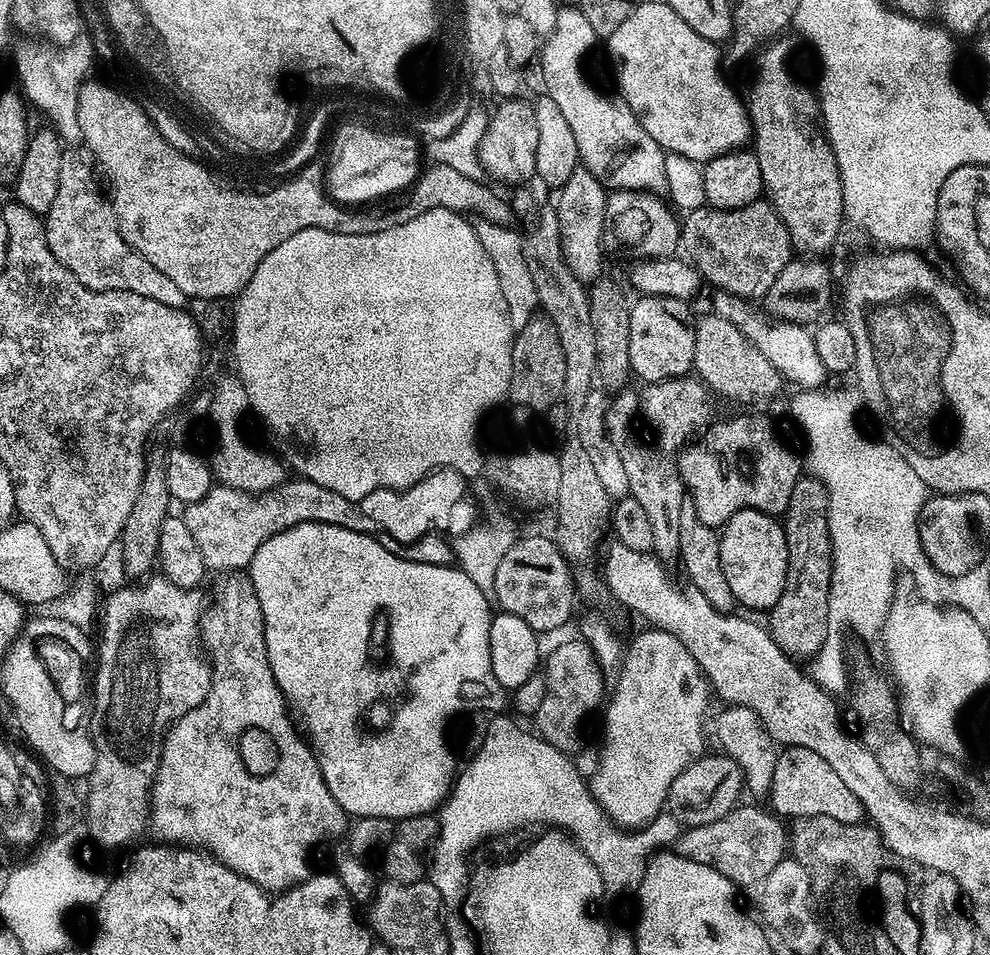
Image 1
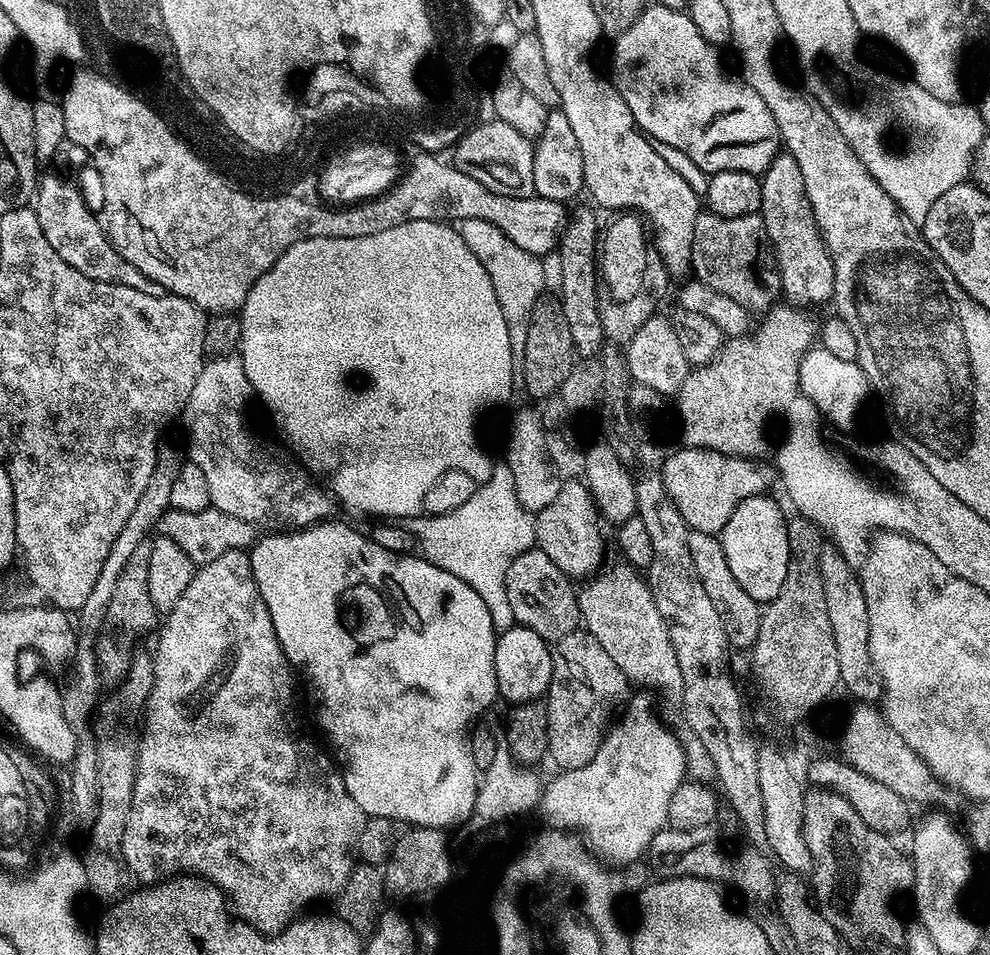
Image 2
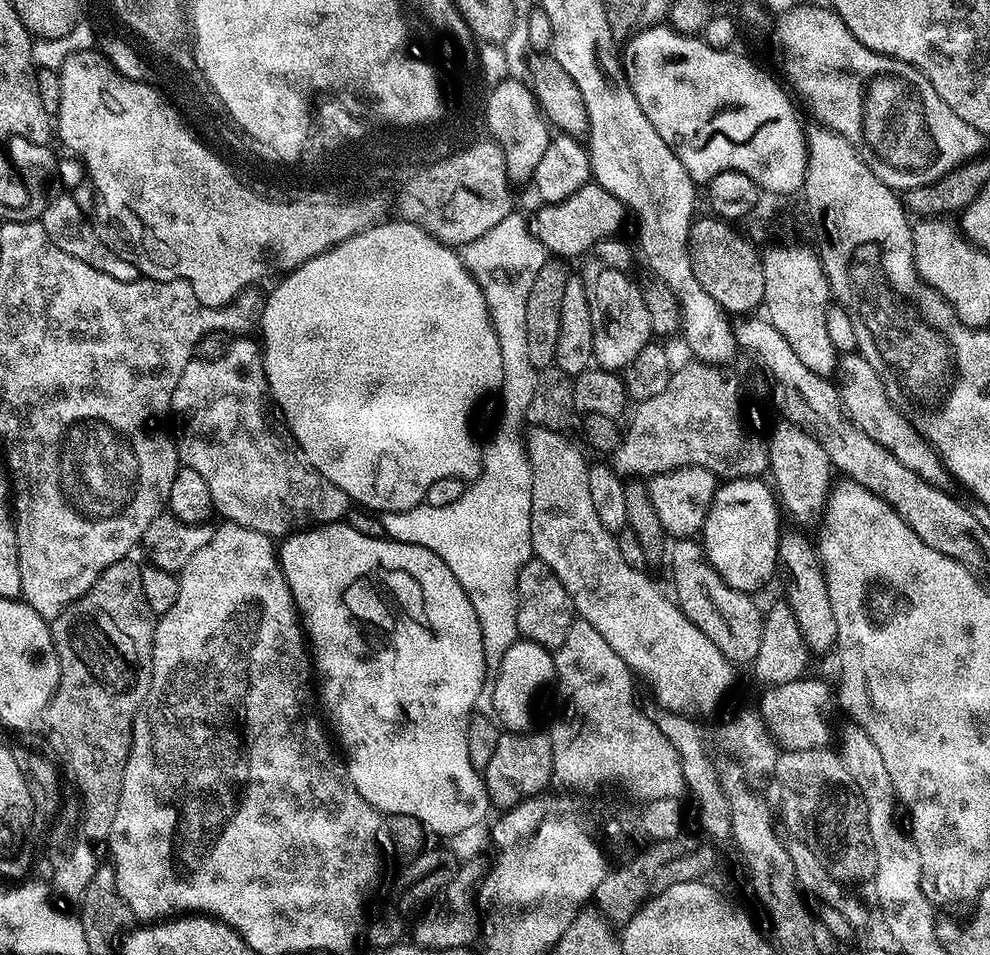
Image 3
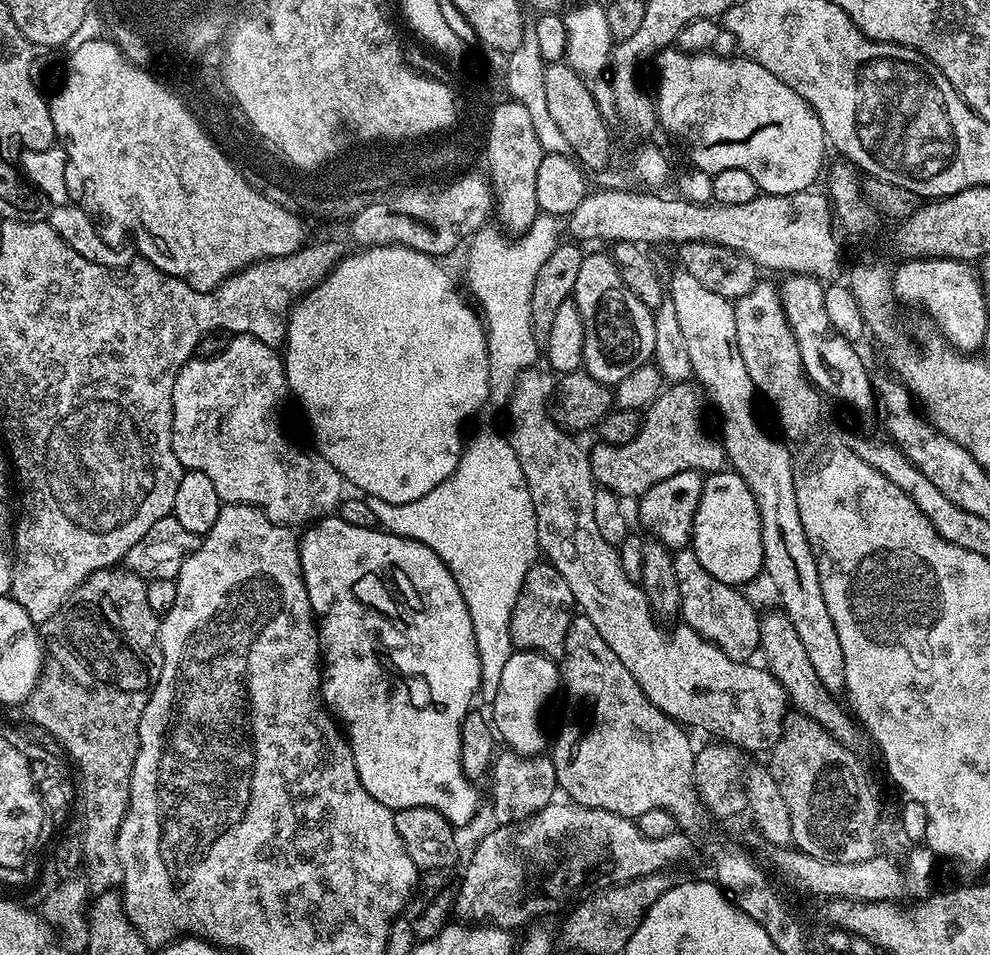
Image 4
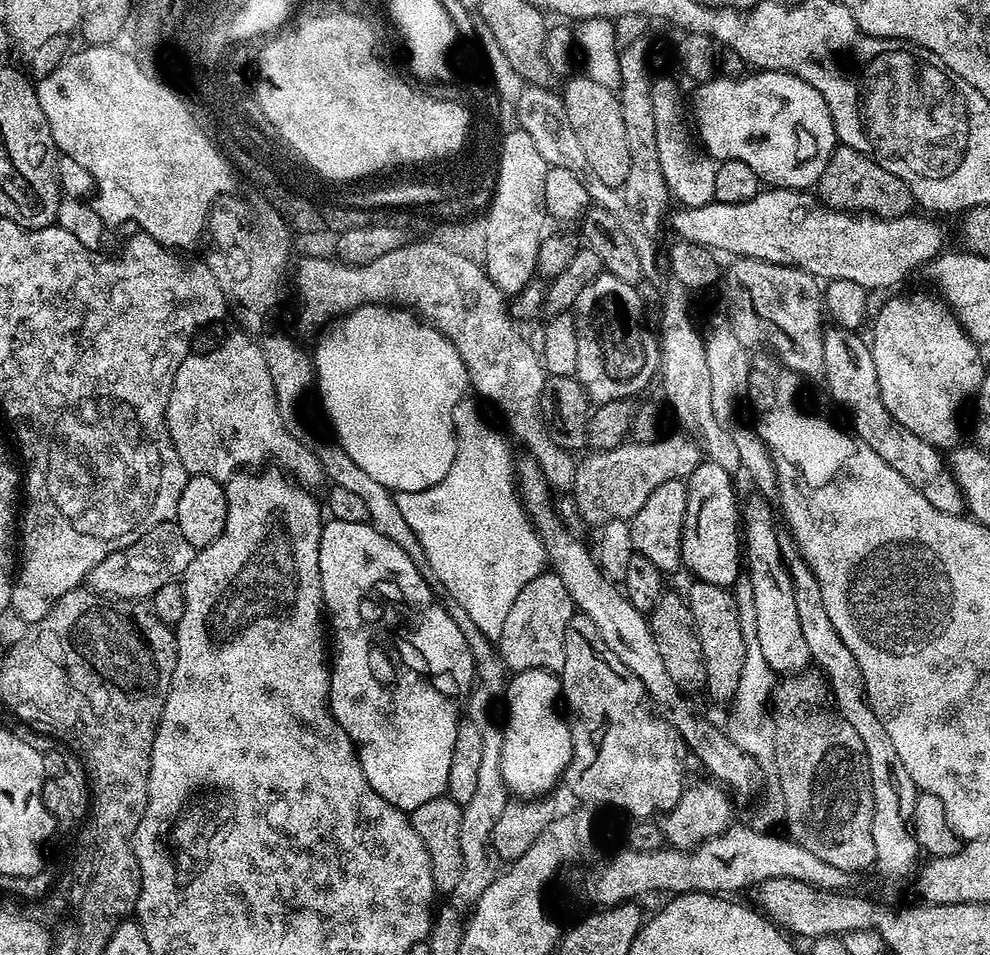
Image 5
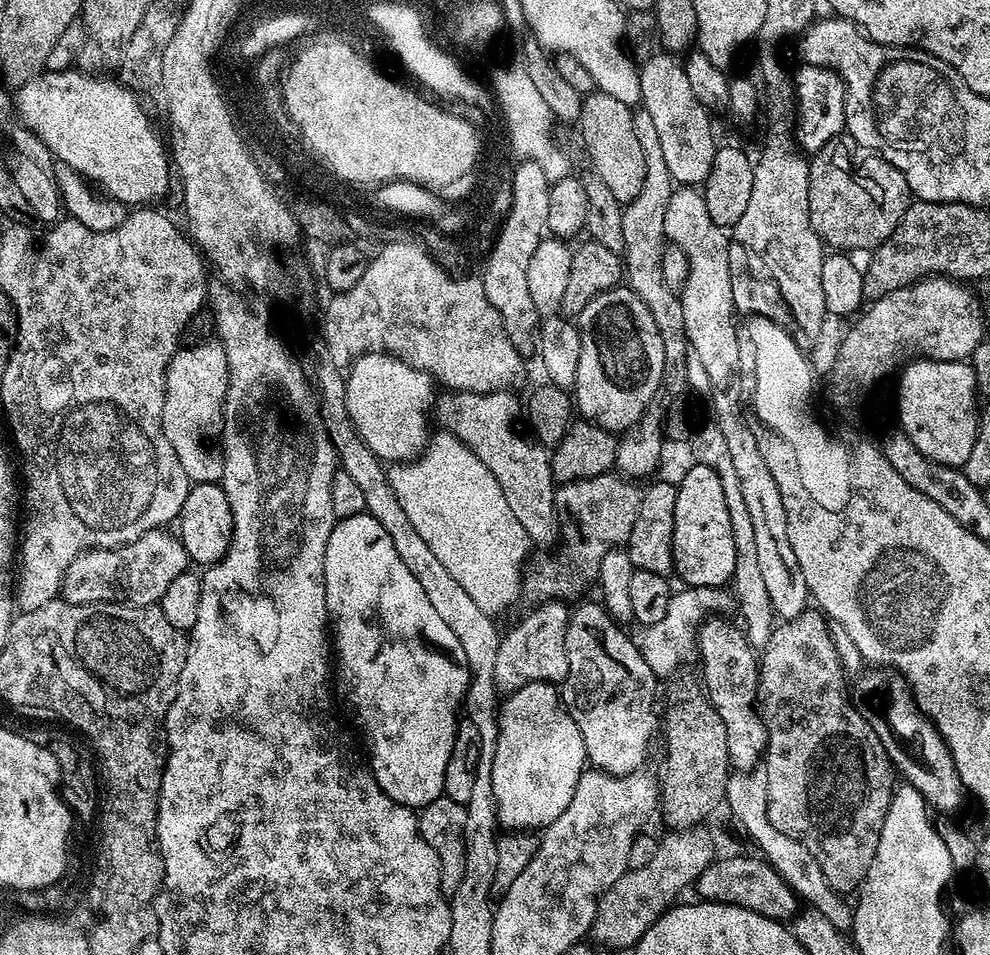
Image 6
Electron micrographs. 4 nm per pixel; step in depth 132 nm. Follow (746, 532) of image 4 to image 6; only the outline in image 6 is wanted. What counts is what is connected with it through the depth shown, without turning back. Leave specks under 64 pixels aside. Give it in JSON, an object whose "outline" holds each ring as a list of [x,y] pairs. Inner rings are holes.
{"outline":[[[698,463],[676,484],[678,503],[674,506],[674,538],[672,539],[672,567],[675,575],[684,579],[690,588],[724,588],[734,574],[734,530],[730,530],[730,514],[726,511],[726,494],[722,494],[722,482],[710,466]]]}

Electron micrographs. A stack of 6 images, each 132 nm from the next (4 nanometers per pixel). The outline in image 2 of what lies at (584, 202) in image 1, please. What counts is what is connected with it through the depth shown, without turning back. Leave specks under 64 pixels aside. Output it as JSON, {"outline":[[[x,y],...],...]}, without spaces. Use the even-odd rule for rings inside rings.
{"outline":[[[580,208],[569,215],[563,236],[560,238],[558,253],[560,252],[560,293],[558,299],[564,306],[566,326],[570,326],[570,338],[575,355],[594,357],[605,347],[602,318],[600,317],[600,289],[598,287],[598,228],[596,232],[596,216],[588,208]]]}

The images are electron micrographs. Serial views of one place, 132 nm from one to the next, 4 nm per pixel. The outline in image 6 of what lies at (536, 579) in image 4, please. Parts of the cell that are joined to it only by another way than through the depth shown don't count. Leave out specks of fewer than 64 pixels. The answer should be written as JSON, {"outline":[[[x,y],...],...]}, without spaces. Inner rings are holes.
{"outline":[[[551,600],[535,605],[509,632],[500,637],[498,658],[494,658],[494,682],[501,694],[511,694],[534,682],[563,685],[570,670],[566,662],[566,626],[570,611],[567,603]]]}

